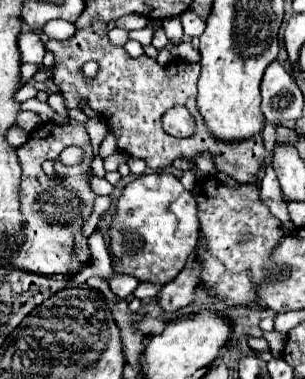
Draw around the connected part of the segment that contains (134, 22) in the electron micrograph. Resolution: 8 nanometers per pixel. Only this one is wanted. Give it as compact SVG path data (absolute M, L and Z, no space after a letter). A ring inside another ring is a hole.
M120 16L120 20L114 20L116 26L124 28L124 30L140 30L148 24L148 20L144 20L144 16Z

